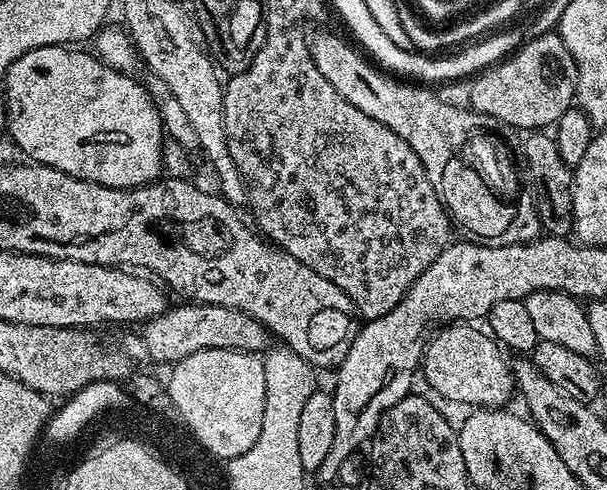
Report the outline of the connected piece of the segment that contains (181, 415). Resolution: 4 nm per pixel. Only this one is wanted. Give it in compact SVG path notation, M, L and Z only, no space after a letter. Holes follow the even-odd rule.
M198 351L170 368L171 380L165 386L176 406L178 418L195 427L197 439L210 454L219 451L221 457L234 457L238 451L251 448L251 439L258 435L259 399L263 396L265 369L258 354L246 351ZM211 387L219 395L211 396Z

